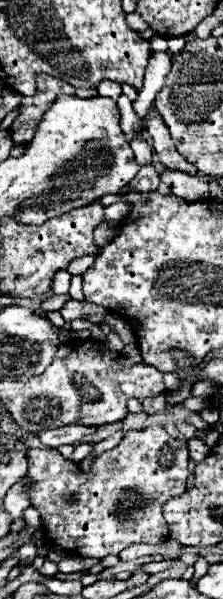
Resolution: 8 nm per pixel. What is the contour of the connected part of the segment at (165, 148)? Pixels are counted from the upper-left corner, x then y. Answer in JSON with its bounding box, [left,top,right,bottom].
[146,114,196,174]

